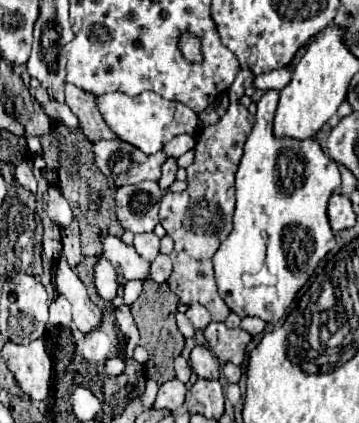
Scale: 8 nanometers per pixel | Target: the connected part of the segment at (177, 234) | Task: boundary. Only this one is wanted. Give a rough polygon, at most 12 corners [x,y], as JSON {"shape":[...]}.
{"shape":[[240,68],[228,110],[196,132],[184,192],[160,200],[170,290],[214,322],[212,256],[232,232],[234,174],[254,116]]}

